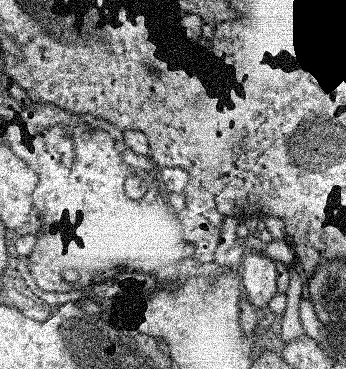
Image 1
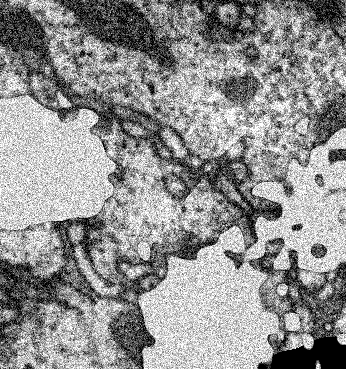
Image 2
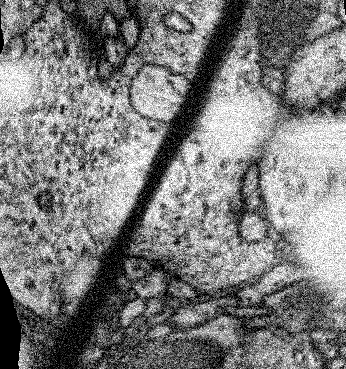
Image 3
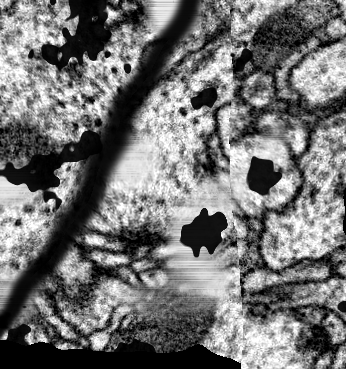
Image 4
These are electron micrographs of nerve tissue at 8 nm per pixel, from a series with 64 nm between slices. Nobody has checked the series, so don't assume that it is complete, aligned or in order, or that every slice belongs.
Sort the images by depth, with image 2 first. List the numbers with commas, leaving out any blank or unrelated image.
2, 1, 4, 3

